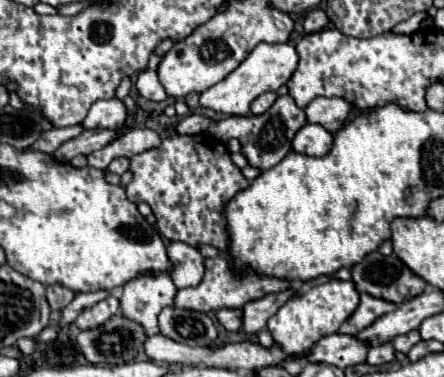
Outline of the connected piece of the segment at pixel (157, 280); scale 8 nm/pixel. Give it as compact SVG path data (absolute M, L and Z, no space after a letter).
M146 271L124 285L120 309L128 319L144 325L148 335L158 335L158 315L174 303L174 295L176 287L166 273Z

